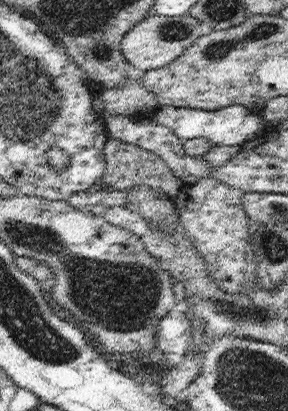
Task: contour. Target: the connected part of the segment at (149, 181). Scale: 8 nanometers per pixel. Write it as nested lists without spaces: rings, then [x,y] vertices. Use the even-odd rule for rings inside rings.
[[[110,138],[105,154],[107,154],[108,167],[107,174],[102,179],[102,186],[106,192],[122,191],[136,187],[152,187],[153,189],[165,190],[170,196],[178,197],[185,187],[183,178],[175,175],[175,171],[163,156],[149,151],[141,145],[133,145],[121,141],[121,139]]]

